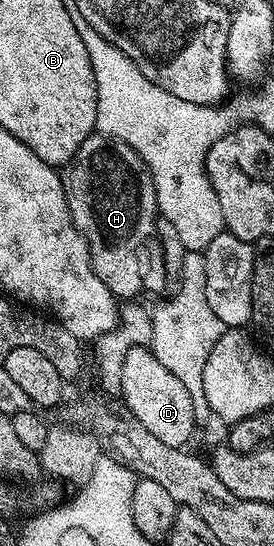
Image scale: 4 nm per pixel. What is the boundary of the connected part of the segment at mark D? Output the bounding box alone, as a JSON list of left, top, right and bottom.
[119,346,197,448]

